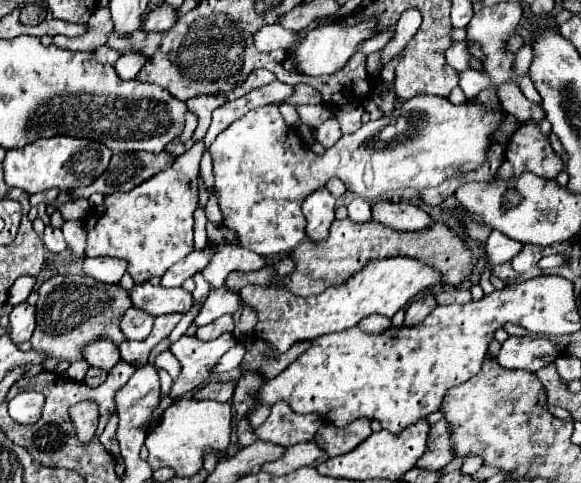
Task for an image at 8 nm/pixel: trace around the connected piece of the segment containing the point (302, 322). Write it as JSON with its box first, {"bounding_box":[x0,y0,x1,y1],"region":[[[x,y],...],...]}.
{"bounding_box":[239,257,443,353],"region":[[[387,257],[379,261],[369,261],[343,285],[331,285],[331,289],[325,289],[323,293],[313,297],[297,297],[289,289],[277,285],[245,285],[239,295],[245,303],[257,309],[259,323],[255,327],[255,335],[269,341],[277,353],[283,353],[297,341],[317,339],[325,333],[355,327],[363,317],[369,317],[371,313],[393,317],[419,291],[439,285],[441,281],[443,275],[439,275],[435,267],[423,265],[423,261],[415,261],[413,257]]]}

